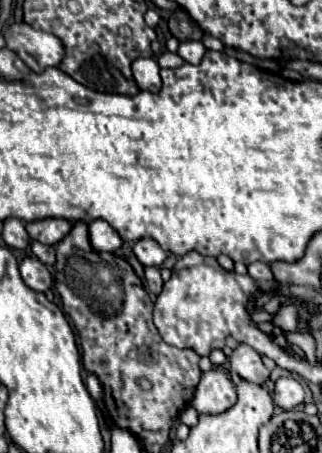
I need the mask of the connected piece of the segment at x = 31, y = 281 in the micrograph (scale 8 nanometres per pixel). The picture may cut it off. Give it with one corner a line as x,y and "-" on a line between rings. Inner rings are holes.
25,257
19,265
19,271
21,271
25,285
29,285
33,291
45,293
53,283
49,269
41,261
37,261
37,257

